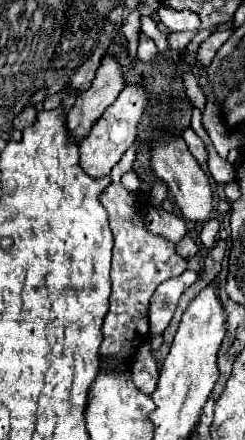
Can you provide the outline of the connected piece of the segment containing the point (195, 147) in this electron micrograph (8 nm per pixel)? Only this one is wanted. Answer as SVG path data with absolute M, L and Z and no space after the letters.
M188 127L188 129L184 129L184 141L186 141L186 145L188 145L188 149L190 149L190 153L196 157L196 161L198 163L204 163L206 159L208 159L208 155L206 155L206 147L204 147L204 143L202 143L202 139L194 133L194 129L192 127Z

